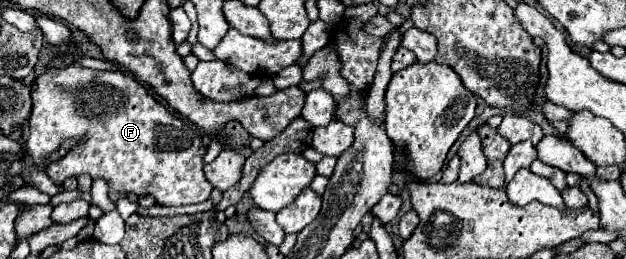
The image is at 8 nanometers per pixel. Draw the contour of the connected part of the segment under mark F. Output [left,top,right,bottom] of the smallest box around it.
[24,67,214,207]

